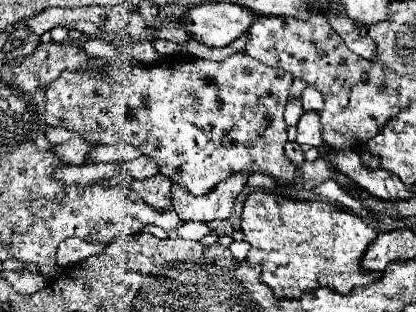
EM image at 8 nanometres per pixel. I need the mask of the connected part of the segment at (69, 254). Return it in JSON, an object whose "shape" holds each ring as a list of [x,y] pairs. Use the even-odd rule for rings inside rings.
{"shape":[[[69,238],[69,240],[63,240],[59,244],[59,250],[57,250],[57,264],[61,268],[65,266],[71,266],[83,258],[89,258],[89,256],[95,256],[99,252],[103,252],[105,244],[91,244],[91,242],[85,242],[81,238]]]}

